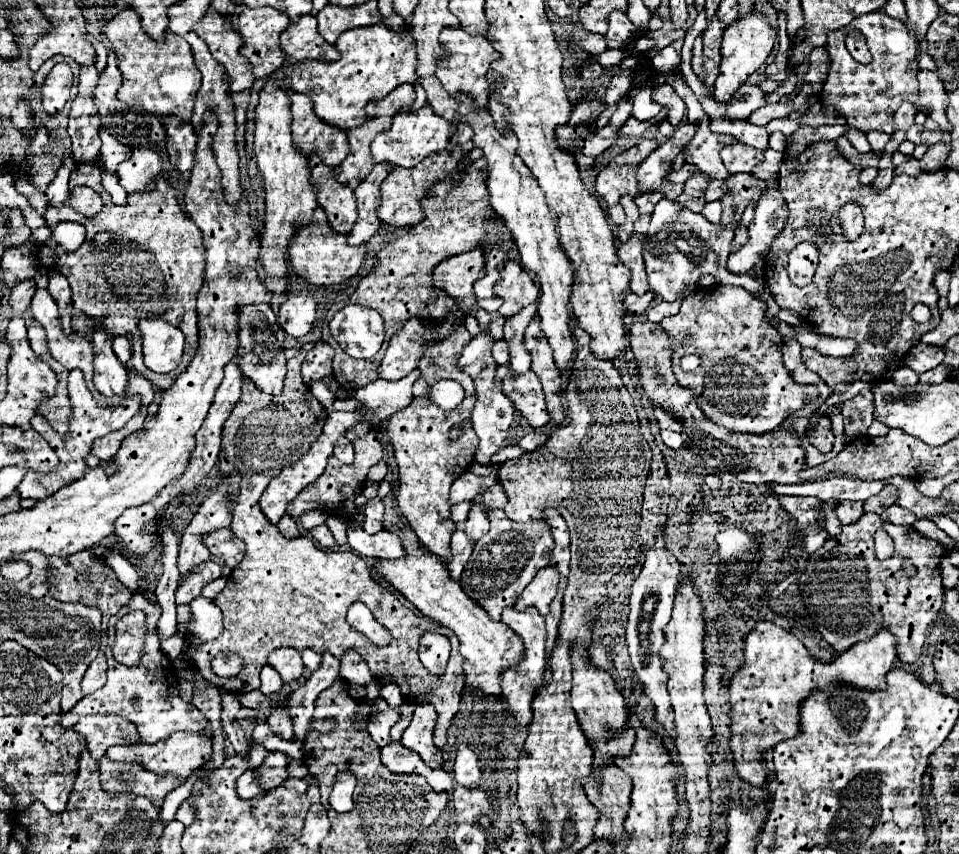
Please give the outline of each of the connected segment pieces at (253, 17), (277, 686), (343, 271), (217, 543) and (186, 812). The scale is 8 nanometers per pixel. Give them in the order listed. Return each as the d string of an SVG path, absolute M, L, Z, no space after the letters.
M245 8L239 14L237 30L243 34L241 54L249 58L255 78L265 78L275 72L285 54L279 48L279 34L289 26L289 18L273 8Z
M263 666L263 670L261 670L261 692L265 694L265 696L271 696L271 694L279 694L279 690L281 690L281 678L279 678L279 674L271 668L271 666Z
M315 208L313 220L307 222L307 226L299 230L299 234L295 234L295 238L291 240L291 250L287 252L289 252L289 262L293 272L317 286L335 286L355 276L365 258L365 246L349 246L345 234L335 234L329 228L327 216L321 208Z
M227 528L207 534L207 538L203 538L203 544L229 568L235 568L245 556L245 544Z
M183 802L175 814L175 818L183 824L183 826L189 826L193 820L195 820L195 808L189 804L189 802Z

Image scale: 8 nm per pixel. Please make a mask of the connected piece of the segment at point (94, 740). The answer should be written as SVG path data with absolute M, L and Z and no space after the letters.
M85 716L75 724L75 730L85 736L93 760L101 760L109 746L119 742L137 744L139 734L135 724L121 716Z

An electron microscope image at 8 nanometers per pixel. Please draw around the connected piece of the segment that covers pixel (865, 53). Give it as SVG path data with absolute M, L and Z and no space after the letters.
M857 30L851 31L849 36L845 38L845 46L849 50L849 54L861 64L869 64L872 60L871 53L866 45L863 34Z

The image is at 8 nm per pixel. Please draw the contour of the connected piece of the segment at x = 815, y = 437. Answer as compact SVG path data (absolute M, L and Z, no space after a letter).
M813 414L807 428L807 438L819 452L831 452L835 438L831 432L831 420L825 414Z

